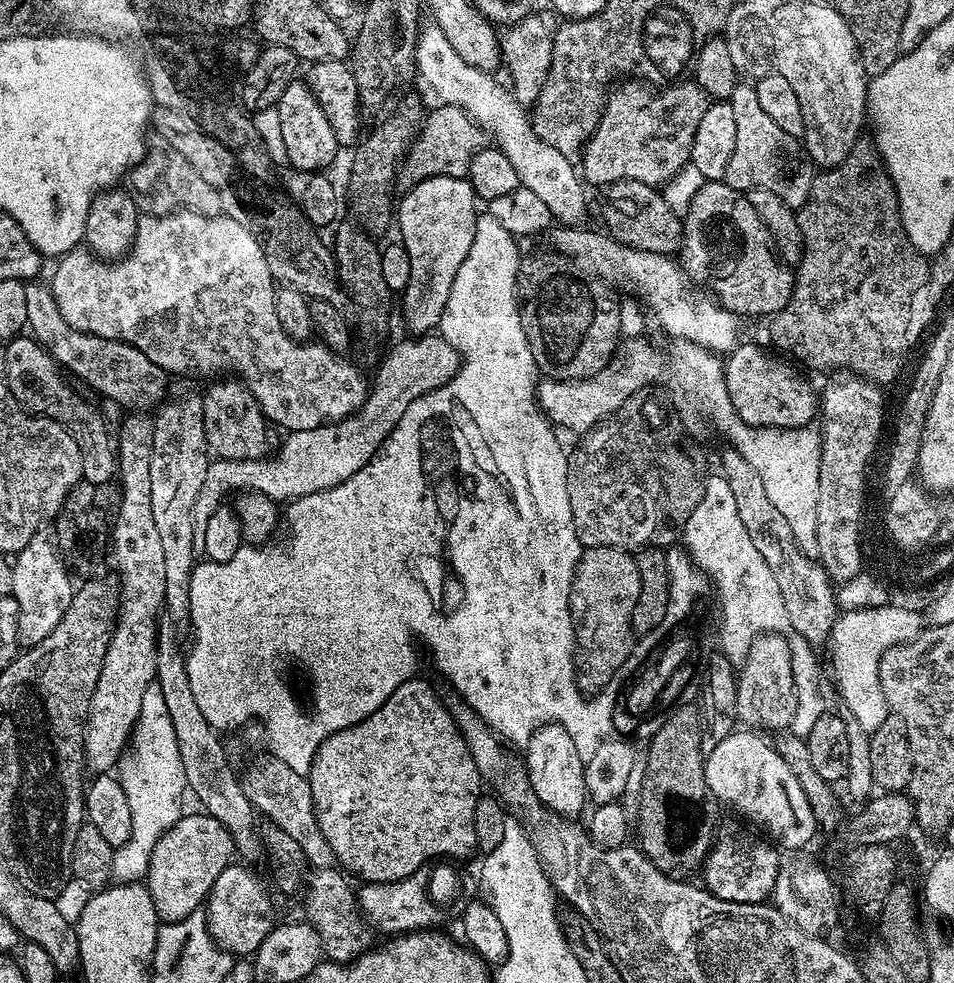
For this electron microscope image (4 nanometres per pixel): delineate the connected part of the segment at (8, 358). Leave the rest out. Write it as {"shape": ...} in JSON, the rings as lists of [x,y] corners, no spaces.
{"shape":[[[19,334],[7,341],[4,352],[4,376],[8,389],[14,398],[27,411],[38,414],[46,412],[59,417],[67,432],[80,443],[82,458],[85,460],[87,476],[91,480],[104,480],[114,472],[110,457],[114,455],[113,445],[108,444],[108,428],[102,417],[96,413],[92,404],[87,404],[74,389],[68,385],[69,377],[65,375],[51,352],[47,352],[31,335]]]}

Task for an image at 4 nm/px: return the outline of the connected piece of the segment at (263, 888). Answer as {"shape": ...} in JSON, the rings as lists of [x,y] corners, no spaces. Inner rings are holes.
{"shape":[[[231,862],[218,875],[207,896],[206,915],[208,929],[218,947],[234,958],[248,958],[256,953],[262,942],[266,942],[266,934],[270,934],[278,917],[272,909],[272,896],[268,893],[269,885],[266,880],[264,885],[263,878],[252,869],[255,867],[239,863]]]}

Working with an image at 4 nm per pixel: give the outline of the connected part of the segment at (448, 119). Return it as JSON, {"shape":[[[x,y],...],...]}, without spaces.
{"shape":[[[440,104],[432,113],[423,117],[416,139],[408,147],[400,170],[396,173],[396,188],[407,190],[426,178],[445,176],[465,178],[470,170],[470,162],[478,150],[486,146],[486,133],[475,120],[471,120],[458,106]]]}

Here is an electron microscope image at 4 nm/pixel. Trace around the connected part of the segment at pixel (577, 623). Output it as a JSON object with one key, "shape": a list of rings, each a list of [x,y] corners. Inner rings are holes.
{"shape":[[[614,546],[584,548],[572,579],[570,614],[574,634],[580,632],[580,640],[588,644],[588,660],[580,660],[576,668],[584,668],[588,676],[596,676],[600,668],[619,664],[623,669],[632,653],[634,633],[632,615],[634,602],[638,602],[640,589],[640,565],[631,551]]]}

